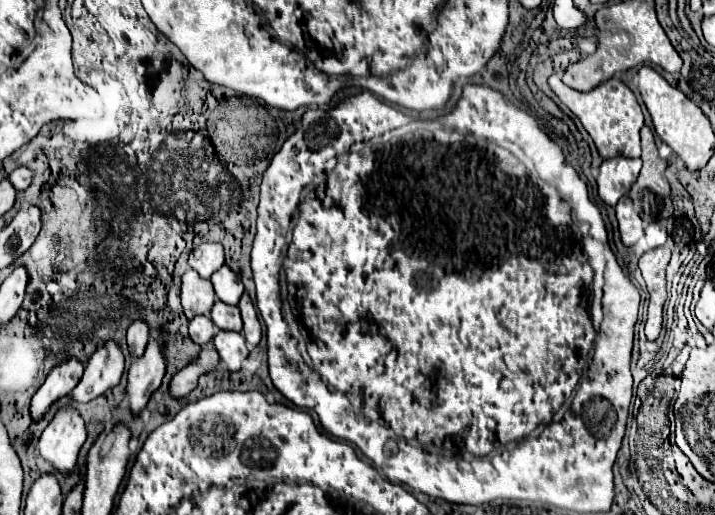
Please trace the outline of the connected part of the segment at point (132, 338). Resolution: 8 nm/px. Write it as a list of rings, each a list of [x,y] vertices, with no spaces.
[[[135,321],[129,331],[127,331],[127,347],[129,347],[129,353],[131,357],[141,357],[143,351],[145,351],[145,345],[147,345],[147,339],[149,339],[149,329],[143,321]]]

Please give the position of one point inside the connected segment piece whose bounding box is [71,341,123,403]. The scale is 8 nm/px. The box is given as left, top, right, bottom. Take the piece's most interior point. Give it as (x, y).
(104, 370)

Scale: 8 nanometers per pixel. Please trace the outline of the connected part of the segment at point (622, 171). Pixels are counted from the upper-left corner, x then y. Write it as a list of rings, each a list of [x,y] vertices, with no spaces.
[[[613,157],[605,159],[597,177],[597,193],[607,205],[617,205],[617,201],[629,193],[641,171],[641,159]]]

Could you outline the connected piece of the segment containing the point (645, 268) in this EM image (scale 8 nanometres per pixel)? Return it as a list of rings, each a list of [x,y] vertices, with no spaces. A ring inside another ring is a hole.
[[[657,247],[657,249],[651,249],[647,253],[643,253],[639,257],[639,269],[641,269],[641,275],[645,279],[645,285],[647,285],[647,291],[651,295],[649,299],[649,317],[647,317],[647,323],[645,323],[645,335],[649,341],[655,341],[661,333],[661,311],[663,311],[663,303],[667,299],[667,293],[665,293],[665,267],[671,259],[671,251],[667,247]]]

